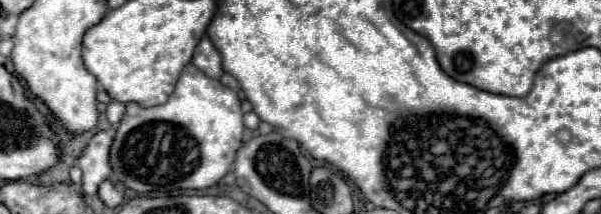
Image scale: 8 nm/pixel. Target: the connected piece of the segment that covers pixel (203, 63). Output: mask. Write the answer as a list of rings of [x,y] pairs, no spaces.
[[[207,36],[201,38],[201,42],[195,48],[193,54],[193,64],[205,72],[209,78],[221,78],[223,68],[221,68],[221,54],[217,52],[217,48],[211,44],[211,40]]]

